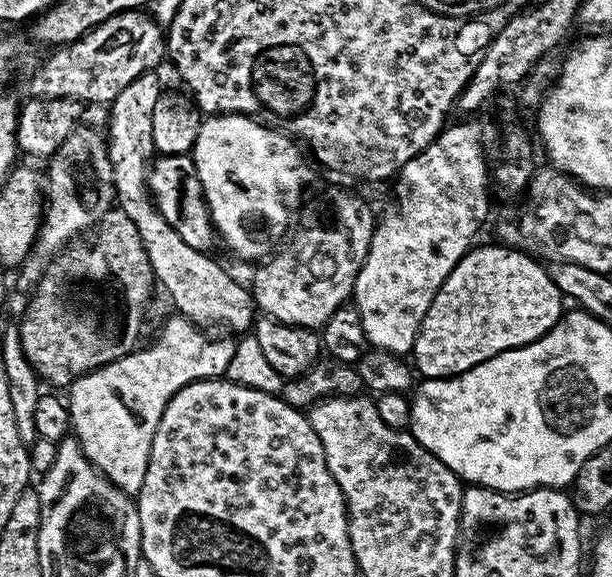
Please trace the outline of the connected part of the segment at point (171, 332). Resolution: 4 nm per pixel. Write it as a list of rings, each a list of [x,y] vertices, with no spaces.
[[[177,313],[171,316],[163,323],[150,347],[141,346],[124,357],[111,361],[109,365],[103,365],[101,369],[95,369],[92,373],[83,373],[77,381],[72,382],[66,393],[68,410],[72,416],[71,432],[82,447],[86,459],[108,480],[129,495],[139,494],[146,479],[146,467],[150,463],[150,451],[154,443],[150,427],[160,422],[162,411],[168,405],[169,399],[190,382],[207,380],[211,376],[210,365],[215,361],[220,367],[227,366],[236,349],[233,340],[208,337],[205,330],[193,324],[188,318]]]

